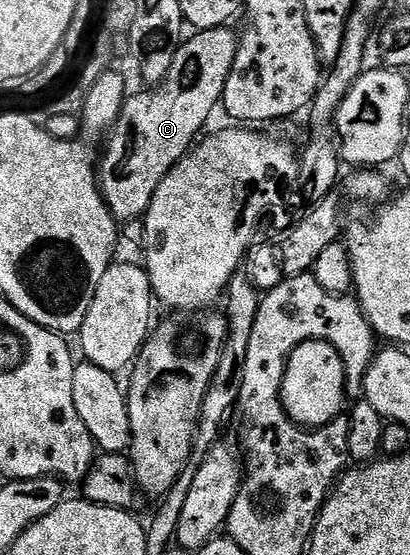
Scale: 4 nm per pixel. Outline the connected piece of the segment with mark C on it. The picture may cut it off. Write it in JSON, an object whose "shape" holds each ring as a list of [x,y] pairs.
{"shape":[[[222,27],[220,29],[203,29],[194,32],[193,38],[185,39],[177,49],[177,54],[174,57],[174,62],[171,63],[171,69],[169,74],[166,75],[165,79],[159,87],[154,88],[151,93],[137,93],[134,95],[126,96],[123,107],[121,108],[121,114],[117,117],[117,122],[113,125],[112,129],[108,130],[107,136],[104,138],[105,141],[105,154],[100,154],[99,157],[99,184],[101,186],[101,193],[104,195],[105,203],[113,213],[114,217],[119,221],[126,220],[138,220],[142,218],[149,209],[151,199],[154,198],[155,191],[158,190],[159,183],[163,183],[163,179],[173,169],[175,165],[181,162],[181,158],[193,148],[195,142],[202,136],[201,128],[209,121],[209,116],[213,112],[218,112],[219,106],[221,105],[221,96],[225,90],[225,84],[227,83],[227,75],[231,71],[231,67],[235,63],[235,55],[237,54],[237,42],[239,40],[238,34],[232,33],[232,28]]]}

